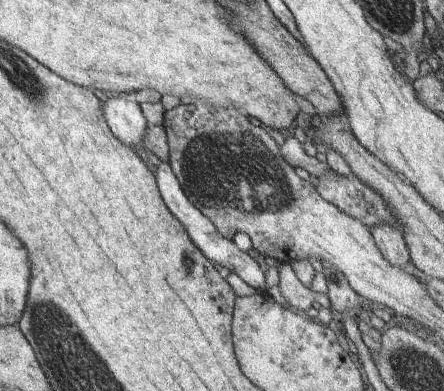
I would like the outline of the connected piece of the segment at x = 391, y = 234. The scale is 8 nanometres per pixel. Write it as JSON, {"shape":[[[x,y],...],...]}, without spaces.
{"shape":[[[382,222],[372,226],[370,231],[378,249],[392,265],[410,267],[410,252],[400,229],[388,222]]]}

